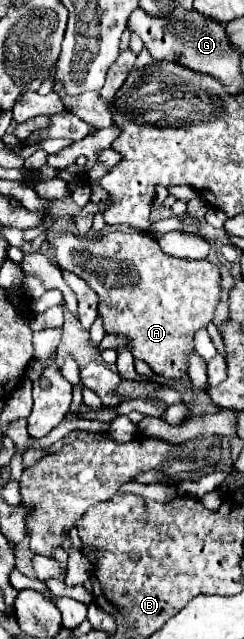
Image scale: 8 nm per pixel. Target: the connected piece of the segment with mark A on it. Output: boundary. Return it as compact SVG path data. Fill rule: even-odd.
M43 229L41 235L49 241L61 269L69 269L81 279L85 279L99 295L99 313L107 333L127 335L131 339L131 349L135 359L147 361L147 365L165 379L179 379L187 371L187 353L193 349L193 335L197 329L207 327L213 319L213 311L219 299L221 277L219 269L209 261L177 259L161 251L155 237L149 233L121 233L113 231L89 239L85 235L75 235L69 231Z

